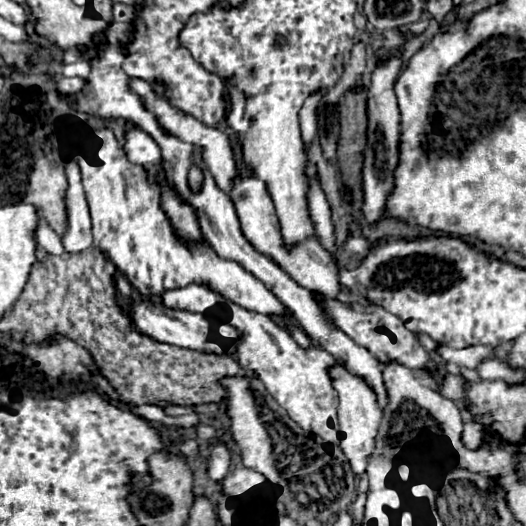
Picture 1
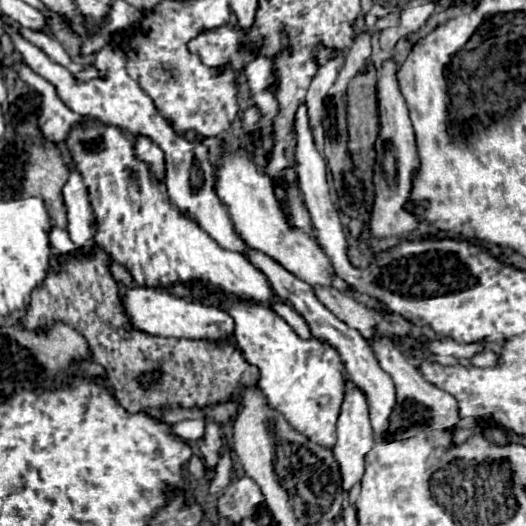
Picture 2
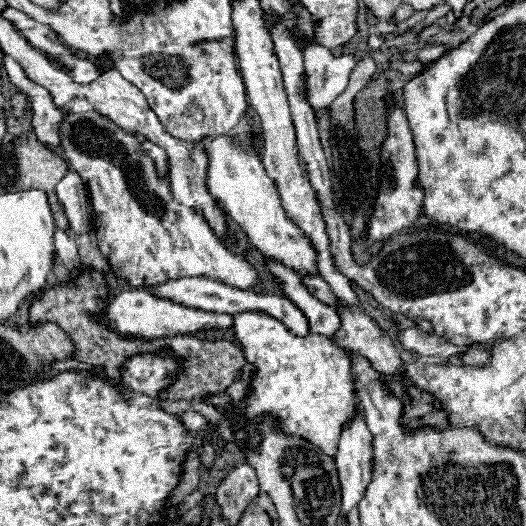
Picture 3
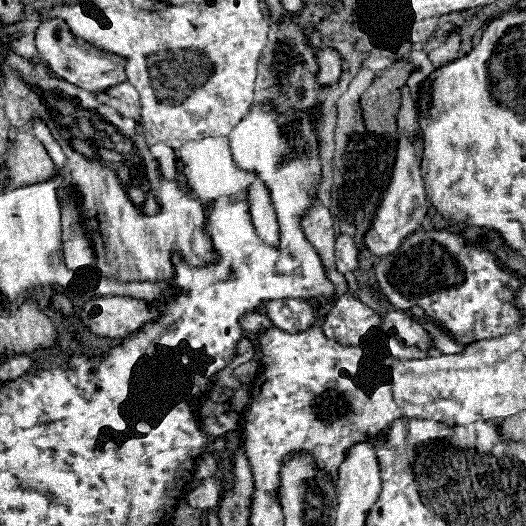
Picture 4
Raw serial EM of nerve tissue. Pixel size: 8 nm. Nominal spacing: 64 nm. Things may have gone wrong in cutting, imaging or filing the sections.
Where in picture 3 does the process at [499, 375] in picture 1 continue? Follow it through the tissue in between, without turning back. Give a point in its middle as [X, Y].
[476, 356]

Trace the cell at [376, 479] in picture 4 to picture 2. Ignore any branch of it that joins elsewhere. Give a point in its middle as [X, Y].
[355, 441]

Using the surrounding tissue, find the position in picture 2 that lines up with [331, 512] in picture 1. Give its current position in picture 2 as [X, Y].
[322, 520]

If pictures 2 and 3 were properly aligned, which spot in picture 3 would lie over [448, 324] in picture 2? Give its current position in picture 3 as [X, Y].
[446, 323]

